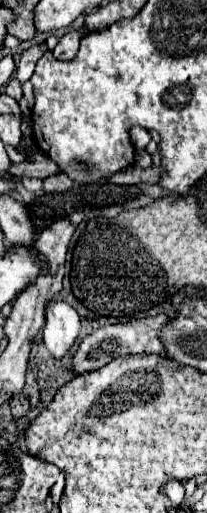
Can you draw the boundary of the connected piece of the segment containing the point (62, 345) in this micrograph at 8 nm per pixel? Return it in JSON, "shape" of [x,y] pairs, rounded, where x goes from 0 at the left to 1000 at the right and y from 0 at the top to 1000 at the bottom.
{"shape":[[[237,589],[217,620],[217,674],[256,698],[324,694],[382,655],[382,612],[324,589]]]}

